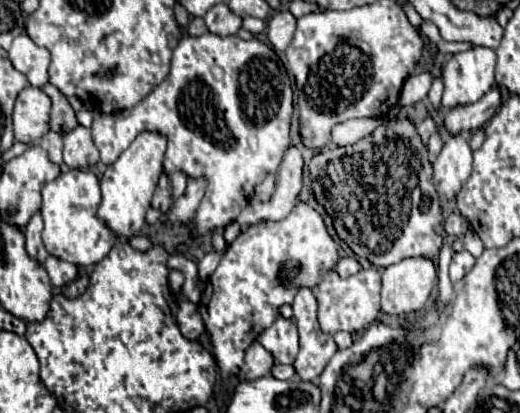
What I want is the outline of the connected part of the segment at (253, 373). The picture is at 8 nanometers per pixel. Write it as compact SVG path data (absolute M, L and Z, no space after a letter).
M253 342L247 348L247 352L245 352L245 358L243 358L243 366L239 370L239 376L243 380L253 380L253 378L267 376L271 372L273 364L275 364L273 356L259 342Z

